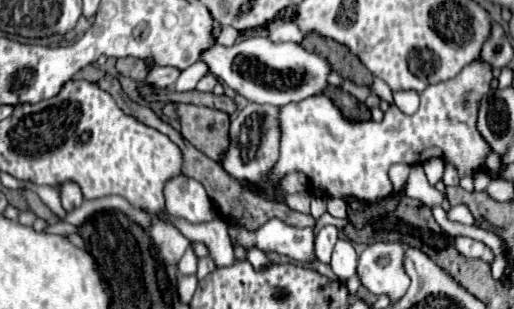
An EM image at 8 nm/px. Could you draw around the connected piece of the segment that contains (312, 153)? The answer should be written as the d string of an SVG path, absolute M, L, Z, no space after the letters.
M476 60L474 64L468 64L454 80L446 80L442 84L434 84L426 88L420 94L420 108L412 116L402 114L392 104L386 110L382 122L348 120L328 96L316 96L310 100L302 100L298 104L288 104L286 108L280 108L282 144L280 144L278 164L274 166L270 176L270 184L278 184L278 180L288 172L304 172L314 190L322 190L328 196L336 196L336 198L352 196L368 202L368 200L386 198L394 192L394 186L388 178L388 168L396 162L414 166L414 164L424 164L430 158L444 158L446 162L452 162L458 168L460 176L468 176L468 174L474 176L478 170L488 172L484 168L484 158L490 152L490 148L486 148L486 142L482 140L482 136L478 136L476 114L478 114L478 100L490 90L490 82L492 82L490 64Z

